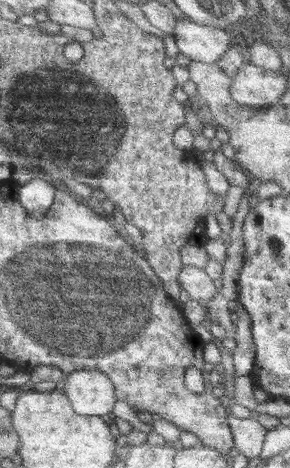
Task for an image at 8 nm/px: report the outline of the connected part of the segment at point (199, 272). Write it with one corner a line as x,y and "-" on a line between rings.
184,265
184,270
180,274
180,283
185,298
191,298
201,304
213,300
218,292
209,273
196,266

